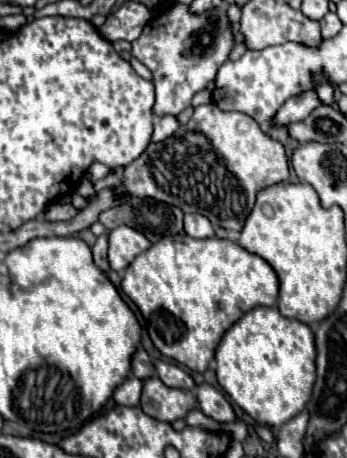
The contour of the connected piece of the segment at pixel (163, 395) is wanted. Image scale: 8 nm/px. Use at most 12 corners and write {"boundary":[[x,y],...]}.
{"boundary":[[144,382],[140,408],[162,422],[184,418],[196,394]]}

